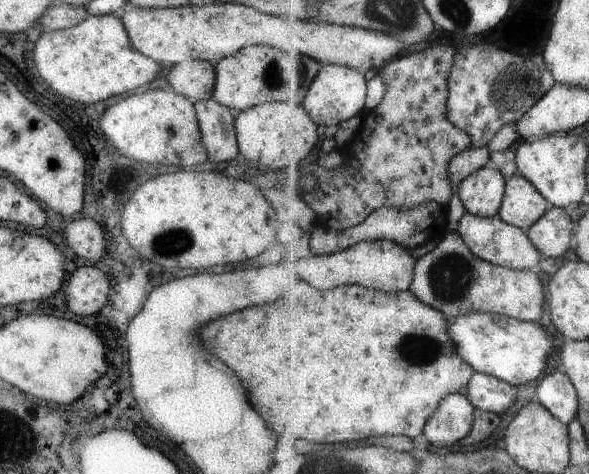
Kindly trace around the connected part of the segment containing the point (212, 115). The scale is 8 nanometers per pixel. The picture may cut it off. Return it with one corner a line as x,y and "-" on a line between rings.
211,98
195,101
202,141
210,162
235,160
240,148
236,135
237,112

